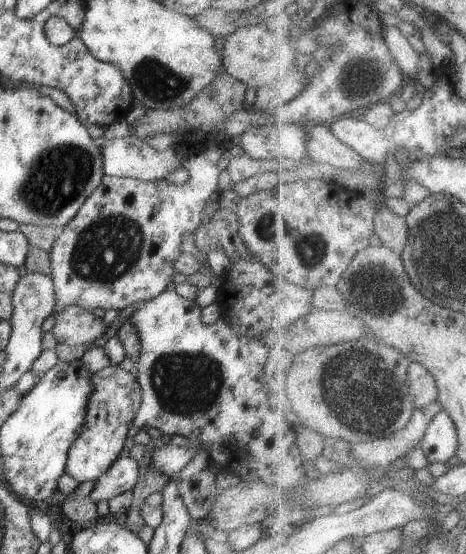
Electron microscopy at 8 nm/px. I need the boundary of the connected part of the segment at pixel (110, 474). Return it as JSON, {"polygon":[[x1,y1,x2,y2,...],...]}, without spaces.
{"polygon":[[131,457,118,458,98,479,94,481,89,498,95,503,108,501,121,493,132,491,140,475,138,462]]}

